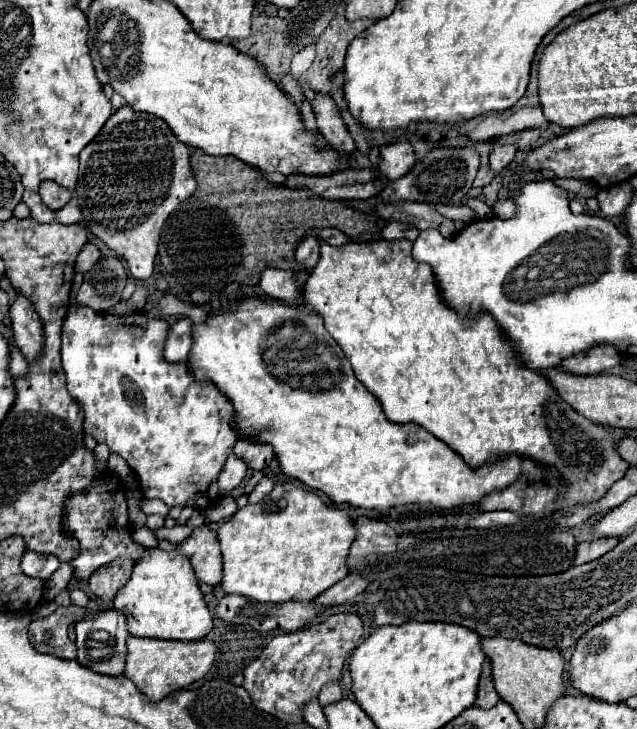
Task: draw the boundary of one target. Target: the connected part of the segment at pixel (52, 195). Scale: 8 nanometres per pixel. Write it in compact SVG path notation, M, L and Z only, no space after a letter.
M50 180L41 183L39 194L42 202L50 209L62 209L62 205L66 205L72 197L72 193L68 189L64 189Z

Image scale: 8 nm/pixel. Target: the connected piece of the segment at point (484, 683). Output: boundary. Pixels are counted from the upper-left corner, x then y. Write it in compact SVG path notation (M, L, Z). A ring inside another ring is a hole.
M486 661L482 665L482 673L480 673L480 681L478 681L478 697L476 697L474 705L480 709L490 709L498 701L500 701L500 697L494 689L494 683L492 683L492 669L490 669L490 663Z

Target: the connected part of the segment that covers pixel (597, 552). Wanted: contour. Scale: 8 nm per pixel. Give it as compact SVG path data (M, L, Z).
M594 537L592 541L584 541L584 543L578 543L578 555L576 555L576 565L582 565L582 563L588 563L588 561L594 561L602 555L606 555L608 551L612 551L616 547L620 539L618 537Z

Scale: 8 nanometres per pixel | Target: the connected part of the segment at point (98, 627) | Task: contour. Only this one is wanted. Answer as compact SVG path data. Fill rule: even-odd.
M118 609L100 611L98 615L86 617L76 623L76 647L78 647L76 661L82 667L88 667L102 675L114 675L114 677L122 675L124 663L126 663L126 639L128 637L130 633L126 629L126 617Z

